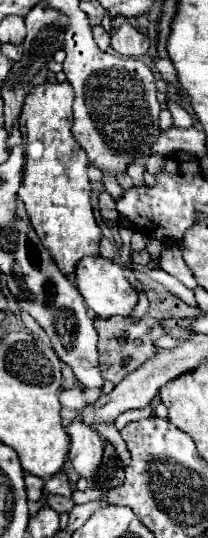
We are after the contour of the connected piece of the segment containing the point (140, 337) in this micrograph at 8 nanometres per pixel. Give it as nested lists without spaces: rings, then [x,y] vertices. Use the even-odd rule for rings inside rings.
[[[114,316],[114,318],[108,318],[108,320],[96,318],[94,326],[96,326],[98,336],[100,336],[100,342],[98,342],[100,370],[102,370],[104,380],[110,380],[112,384],[118,384],[124,376],[128,376],[140,364],[144,364],[144,360],[152,358],[158,352],[158,348],[154,348],[154,340],[164,334],[164,328],[160,326],[160,322],[156,322],[150,316],[144,316],[144,320],[140,320],[140,322],[134,322],[132,318],[122,318],[122,316]],[[122,330],[128,332],[128,340],[126,340],[124,346],[118,340],[120,334],[122,334]]]

